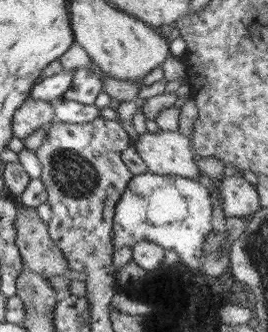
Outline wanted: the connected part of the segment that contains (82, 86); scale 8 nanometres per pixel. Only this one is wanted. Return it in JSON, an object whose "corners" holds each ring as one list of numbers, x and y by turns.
{"corners":[[90,64,87,68,77,67,70,70,71,82,62,92,61,99,71,99,83,104,93,104,96,95,103,90,103,79,101,75,104,73,94,64]]}

